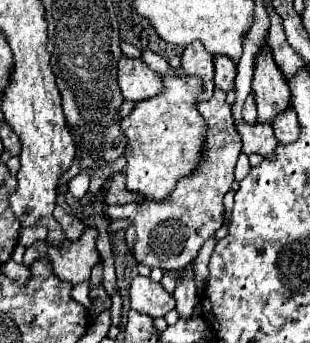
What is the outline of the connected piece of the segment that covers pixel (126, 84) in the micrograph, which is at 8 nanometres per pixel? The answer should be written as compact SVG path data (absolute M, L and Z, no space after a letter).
M125 56L117 62L117 86L123 100L127 102L151 98L161 90L157 72L147 68L147 64L143 64L141 60Z

